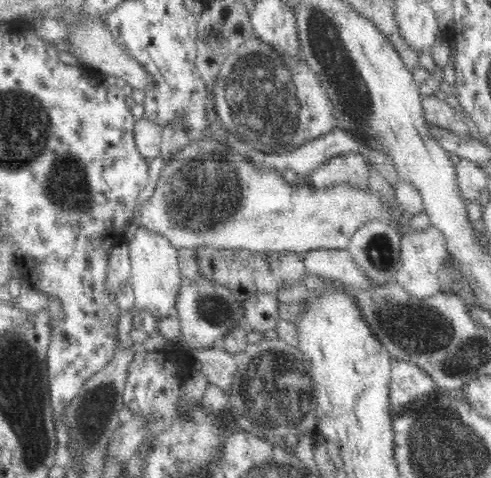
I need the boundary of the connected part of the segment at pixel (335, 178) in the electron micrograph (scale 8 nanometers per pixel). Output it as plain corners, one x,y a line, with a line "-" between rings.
362,153
342,154
331,157
316,169
308,172
309,185
322,189
344,181
356,182
365,188
368,183
367,160

